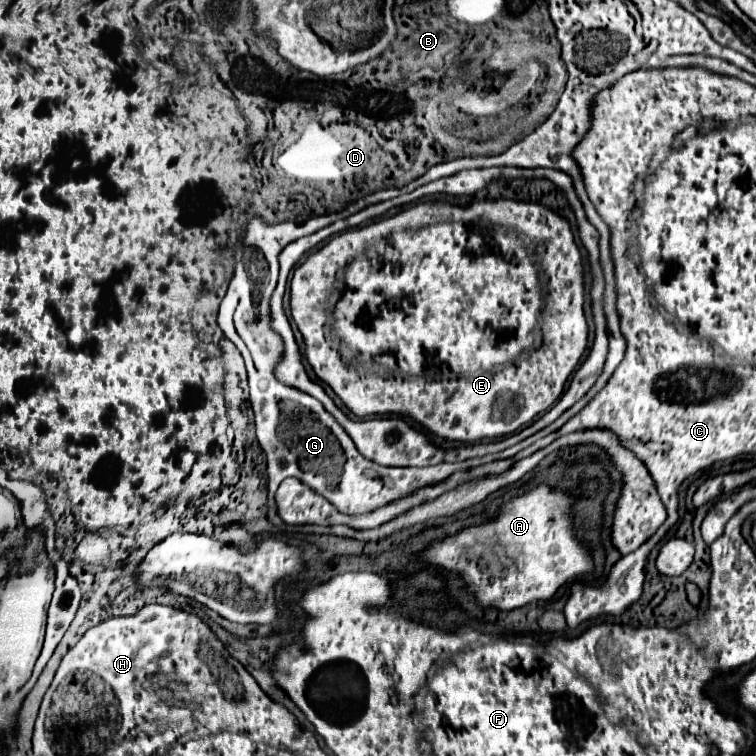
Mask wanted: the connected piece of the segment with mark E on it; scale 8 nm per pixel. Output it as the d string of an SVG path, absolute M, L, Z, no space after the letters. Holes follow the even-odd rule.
M496 199L496 201L480 201L472 203L468 207L450 205L446 201L432 201L432 203L418 203L410 209L404 209L396 213L394 217L380 219L378 223L371 223L362 228L354 228L344 231L332 237L324 247L310 253L304 263L300 263L294 269L294 277L290 281L290 315L298 327L298 331L304 337L304 357L312 365L316 377L332 387L332 391L342 399L342 403L356 415L356 417L368 417L368 415L404 415L420 423L428 433L446 439L446 441L458 441L458 443L478 443L478 441L494 441L500 437L508 437L516 431L520 431L524 425L530 425L540 413L546 413L562 395L564 385L568 377L576 371L582 353L588 345L588 323L584 315L584 265L580 249L574 241L574 233L570 227L570 221L558 215L556 211L538 205L538 203L522 203L512 199ZM488 221L494 223L496 233L492 237L478 235L476 225ZM532 243L546 243L542 249L532 249ZM324 309L336 313L334 315L334 335L336 339L326 335L328 315ZM518 319L538 319L538 327L526 327L526 343L518 343ZM538 333L542 333L542 347L532 349L532 341L536 341ZM338 343L346 347L348 355L346 359L338 351Z

